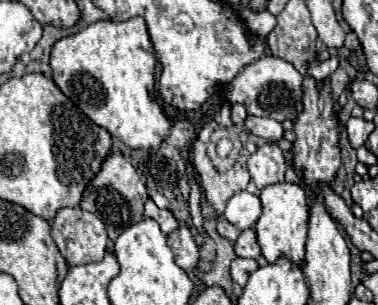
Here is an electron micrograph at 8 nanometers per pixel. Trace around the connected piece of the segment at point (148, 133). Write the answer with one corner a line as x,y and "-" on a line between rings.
140,16
128,18
124,22
94,22
84,30
58,40
50,52
50,66
52,66
52,80
68,96
94,124
106,128
112,138
122,140
130,148
158,148
162,140
170,134
172,122
166,118
156,88
154,88
154,68
156,56
148,38
146,22

